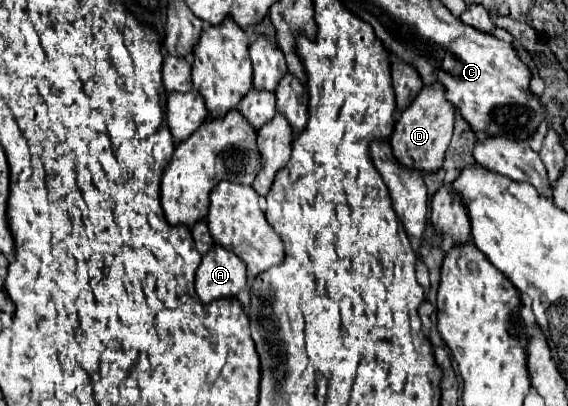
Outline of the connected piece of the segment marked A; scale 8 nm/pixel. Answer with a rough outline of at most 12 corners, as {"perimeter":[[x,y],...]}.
{"perimeter":[[212,246],[196,270],[196,294],[208,304],[234,298],[244,262]]}

